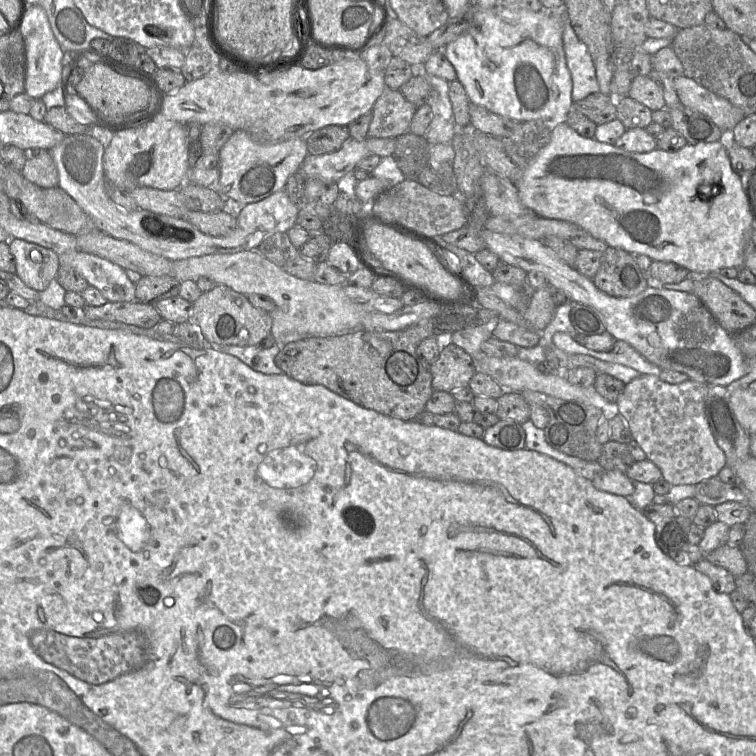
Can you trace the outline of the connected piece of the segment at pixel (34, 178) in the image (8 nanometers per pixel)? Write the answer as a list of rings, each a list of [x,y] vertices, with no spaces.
[[[34,149],[26,152],[28,152],[28,159],[20,172],[22,176],[42,188],[58,186],[58,171],[49,150]]]

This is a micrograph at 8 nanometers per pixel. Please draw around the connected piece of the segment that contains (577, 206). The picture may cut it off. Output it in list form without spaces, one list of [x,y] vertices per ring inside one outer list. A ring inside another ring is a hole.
[[[566,122],[558,123],[550,133],[549,142],[533,157],[528,158],[527,168],[516,183],[518,195],[523,206],[530,212],[549,219],[557,219],[573,223],[602,240],[609,247],[620,248],[631,254],[644,254],[653,261],[673,262],[688,269],[692,275],[708,275],[720,268],[744,266],[746,248],[754,228],[746,201],[746,191],[741,177],[733,170],[728,151],[721,140],[687,144],[675,152],[655,149],[650,152],[628,152],[614,145],[599,142],[595,138],[587,138],[578,134]]]

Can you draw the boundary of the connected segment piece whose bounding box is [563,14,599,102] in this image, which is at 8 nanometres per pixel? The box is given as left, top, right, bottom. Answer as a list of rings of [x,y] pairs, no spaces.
[[[568,14],[564,22],[563,49],[572,80],[571,98],[573,102],[581,100],[591,93],[599,92],[593,59],[587,46],[578,39],[573,31]]]

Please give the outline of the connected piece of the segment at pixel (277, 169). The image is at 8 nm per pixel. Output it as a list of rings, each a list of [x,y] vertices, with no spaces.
[[[235,130],[219,150],[220,177],[216,190],[238,206],[258,202],[285,189],[288,178],[299,171],[307,156],[305,137],[265,145],[254,141],[248,132]]]

